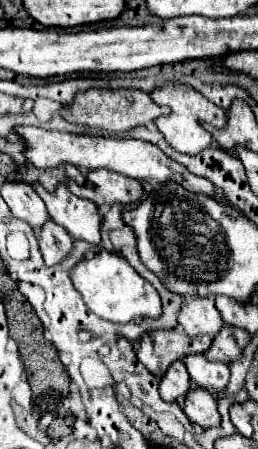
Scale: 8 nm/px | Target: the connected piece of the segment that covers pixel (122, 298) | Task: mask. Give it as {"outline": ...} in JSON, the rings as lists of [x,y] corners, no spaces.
{"outline":[[[100,251],[92,259],[82,259],[74,269],[72,269],[72,281],[78,293],[82,295],[86,307],[112,323],[126,325],[130,321],[140,321],[140,319],[158,319],[162,315],[162,301],[158,291],[144,279],[140,277],[130,263],[114,253]]]}

